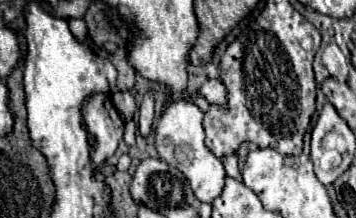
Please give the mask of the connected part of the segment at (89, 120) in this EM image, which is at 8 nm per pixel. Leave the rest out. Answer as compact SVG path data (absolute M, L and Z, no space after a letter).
M94 94L82 108L84 124L94 136L92 142L92 164L100 170L100 164L110 158L120 140L124 130L124 120L120 118L118 110L114 108L108 94Z

